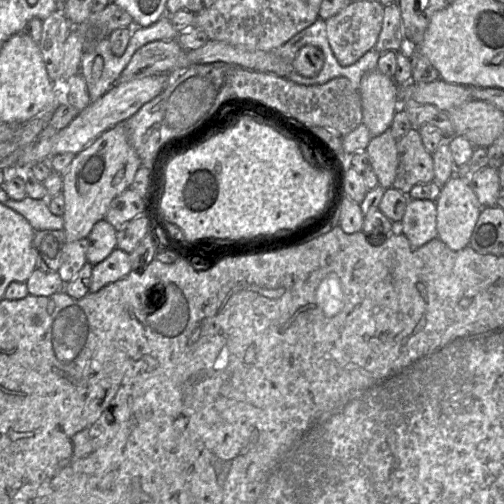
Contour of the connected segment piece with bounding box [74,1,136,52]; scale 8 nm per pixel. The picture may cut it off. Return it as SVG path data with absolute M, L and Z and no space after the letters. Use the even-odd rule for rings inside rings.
M112 1L100 12L92 12L79 25L74 25L81 35L83 52L91 52L104 39L118 28L129 27L134 29L133 18L124 9Z

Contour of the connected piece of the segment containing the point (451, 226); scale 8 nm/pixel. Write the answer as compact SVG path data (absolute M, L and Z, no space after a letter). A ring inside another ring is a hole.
M452 176L445 184L441 185L440 194L435 203L437 238L453 251L467 247L483 208L469 181L458 176Z

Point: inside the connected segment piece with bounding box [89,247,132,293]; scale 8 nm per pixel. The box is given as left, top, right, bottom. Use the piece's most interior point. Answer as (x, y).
(117, 265)

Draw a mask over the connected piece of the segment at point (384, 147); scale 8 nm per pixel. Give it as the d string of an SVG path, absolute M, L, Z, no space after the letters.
M390 129L369 142L366 153L370 167L378 178L378 185L390 188L393 185L398 168L397 140L392 136Z

